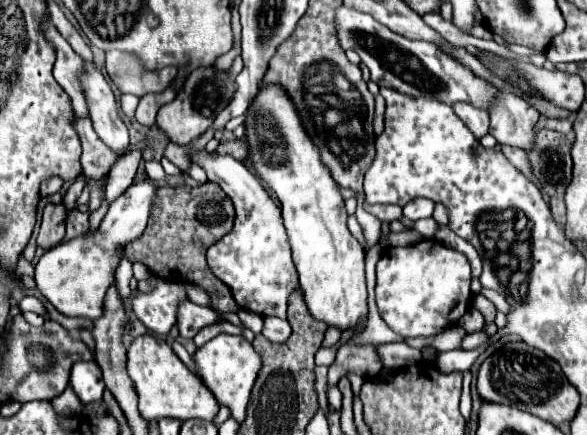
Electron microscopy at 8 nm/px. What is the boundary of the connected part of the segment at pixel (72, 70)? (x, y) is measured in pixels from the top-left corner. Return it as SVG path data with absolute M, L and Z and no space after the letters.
M48 20L44 22L44 32L46 32L48 40L56 46L54 78L66 90L66 94L70 96L74 116L86 118L88 116L88 102L86 102L86 96L82 92L82 84L78 80L78 72L84 66L84 60L70 48L70 44L60 36L60 32Z

